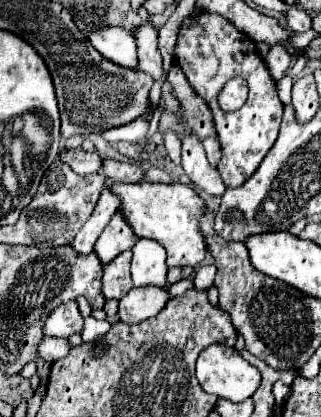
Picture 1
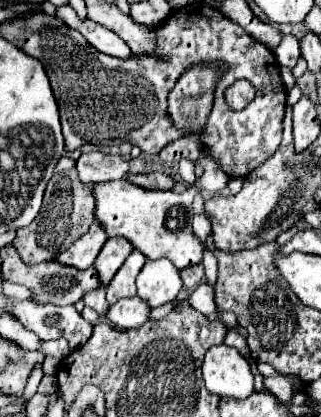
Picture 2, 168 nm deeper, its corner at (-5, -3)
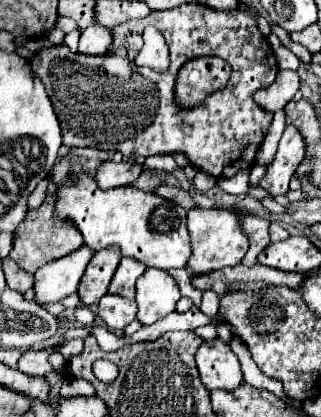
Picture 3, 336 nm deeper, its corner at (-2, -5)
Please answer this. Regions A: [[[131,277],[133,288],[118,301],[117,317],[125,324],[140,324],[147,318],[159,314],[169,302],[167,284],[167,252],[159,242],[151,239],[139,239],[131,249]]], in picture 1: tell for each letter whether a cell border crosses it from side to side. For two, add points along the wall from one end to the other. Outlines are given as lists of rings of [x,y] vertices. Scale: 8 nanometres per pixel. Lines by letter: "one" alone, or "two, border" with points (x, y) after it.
A: two, border (133, 287), (153, 285), (166, 289)

